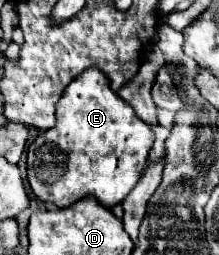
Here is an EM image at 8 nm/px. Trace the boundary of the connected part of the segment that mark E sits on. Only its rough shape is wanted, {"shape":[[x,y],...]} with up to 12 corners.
{"shape":[[95,67],[27,149],[41,201],[123,203],[151,127]]}

